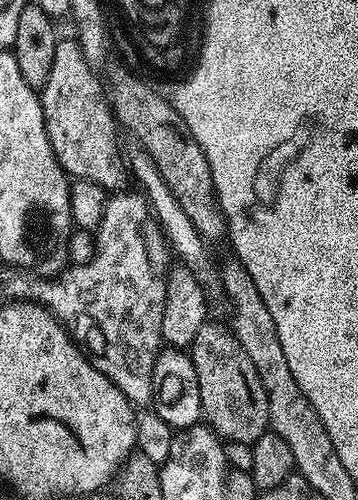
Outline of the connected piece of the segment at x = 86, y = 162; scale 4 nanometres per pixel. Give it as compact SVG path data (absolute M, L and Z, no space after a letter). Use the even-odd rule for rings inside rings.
M76 38L57 39L54 66L50 69L50 78L46 78L46 86L39 93L46 134L58 162L69 177L98 182L98 186L105 190L120 190L125 187L126 167L122 141L116 137L118 121L96 76L99 75L87 64Z

